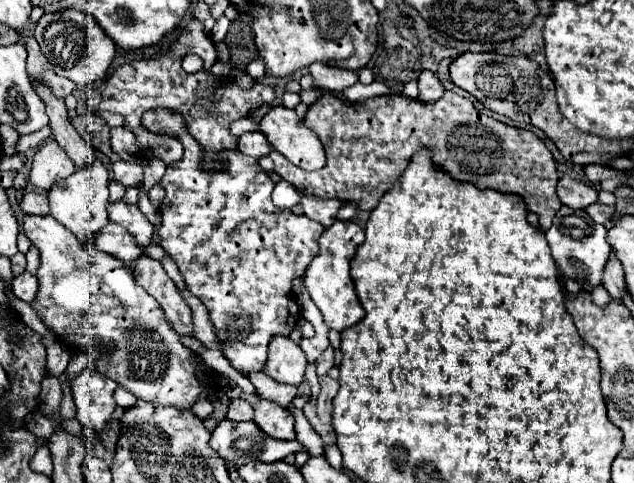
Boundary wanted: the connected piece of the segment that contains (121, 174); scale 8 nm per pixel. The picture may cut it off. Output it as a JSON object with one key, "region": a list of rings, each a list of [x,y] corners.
{"region":[[[118,161],[113,164],[114,179],[126,187],[143,186],[144,172],[141,165],[127,161]]]}

